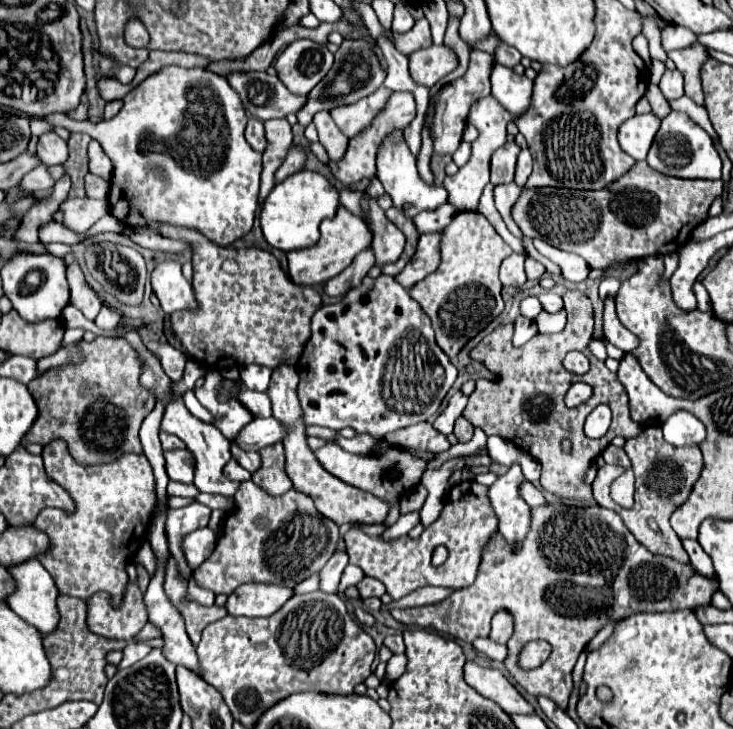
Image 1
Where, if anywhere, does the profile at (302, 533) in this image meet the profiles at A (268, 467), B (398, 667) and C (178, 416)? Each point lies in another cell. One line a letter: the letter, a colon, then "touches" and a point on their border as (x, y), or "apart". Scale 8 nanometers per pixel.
A: touches (265, 490)
B: apart
C: touches (237, 490)

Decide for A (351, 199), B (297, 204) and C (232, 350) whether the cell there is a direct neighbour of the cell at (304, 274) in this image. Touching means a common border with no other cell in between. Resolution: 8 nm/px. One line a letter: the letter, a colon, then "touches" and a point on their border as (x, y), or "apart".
A: touches (349, 210)
B: touches (318, 230)
C: touches (299, 284)

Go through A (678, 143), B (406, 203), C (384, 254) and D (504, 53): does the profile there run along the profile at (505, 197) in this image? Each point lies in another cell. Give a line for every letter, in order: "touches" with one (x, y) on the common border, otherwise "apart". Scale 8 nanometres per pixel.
A: apart
B: apart
C: apart
D: apart

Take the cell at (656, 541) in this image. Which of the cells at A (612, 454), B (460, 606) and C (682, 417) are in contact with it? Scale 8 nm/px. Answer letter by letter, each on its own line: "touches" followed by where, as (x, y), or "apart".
A: touches (615, 464)
B: touches (636, 538)
C: touches (672, 443)

